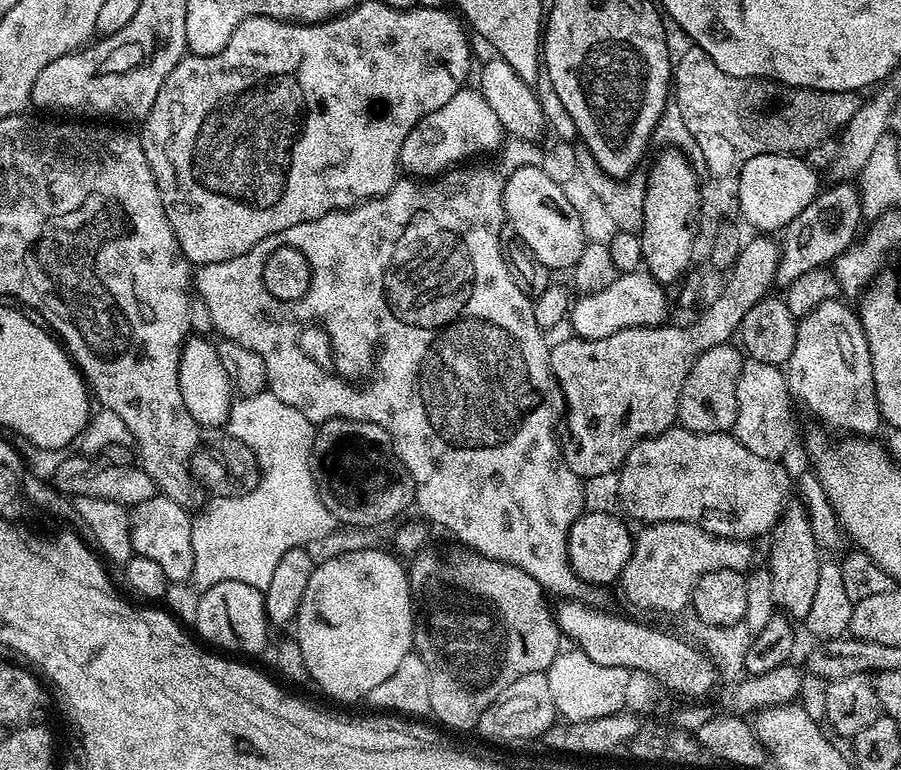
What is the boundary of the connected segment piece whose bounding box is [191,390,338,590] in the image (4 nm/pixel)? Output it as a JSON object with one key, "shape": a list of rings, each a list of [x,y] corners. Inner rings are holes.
{"shape":[[[271,390],[237,399],[228,415],[226,431],[231,439],[250,446],[260,467],[260,481],[252,492],[242,497],[218,496],[209,499],[199,513],[201,516],[197,515],[193,519],[194,570],[191,583],[197,584],[197,589],[203,590],[218,582],[233,580],[246,582],[246,586],[263,590],[270,586],[274,566],[278,566],[278,561],[281,560],[282,554],[286,554],[286,550],[312,546],[315,540],[330,535],[338,528],[338,522],[320,500],[316,480],[312,477],[314,425],[305,416],[298,414],[294,406],[286,406],[286,402],[282,402],[282,398],[278,398]]]}

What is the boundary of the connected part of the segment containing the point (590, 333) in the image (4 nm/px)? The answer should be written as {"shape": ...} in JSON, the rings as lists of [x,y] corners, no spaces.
{"shape":[[[646,270],[621,272],[606,290],[585,292],[575,297],[570,308],[571,331],[584,340],[593,340],[610,338],[610,334],[618,334],[618,330],[658,328],[669,319],[664,292],[665,285],[658,283]]]}

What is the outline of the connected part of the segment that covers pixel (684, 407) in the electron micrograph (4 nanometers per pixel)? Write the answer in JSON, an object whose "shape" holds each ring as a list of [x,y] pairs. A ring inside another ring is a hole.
{"shape":[[[732,342],[710,346],[710,350],[696,359],[694,366],[690,366],[690,374],[686,374],[686,382],[682,382],[676,415],[679,427],[702,434],[732,432],[735,429],[738,418],[736,387],[745,359],[745,353]]]}

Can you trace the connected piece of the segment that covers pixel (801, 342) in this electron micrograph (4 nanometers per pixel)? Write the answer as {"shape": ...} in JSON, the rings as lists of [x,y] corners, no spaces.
{"shape":[[[840,298],[827,300],[826,302],[819,304],[814,310],[810,310],[810,314],[799,317],[797,341],[794,343],[793,353],[790,354],[790,358],[786,363],[788,392],[799,407],[801,404],[810,415],[817,416],[822,423],[829,424],[830,427],[837,428],[838,431],[844,432],[840,434],[851,434],[856,438],[872,438],[877,435],[875,432],[878,431],[879,428],[882,428],[882,421],[880,419],[880,411],[878,410],[878,398],[876,397],[876,391],[874,390],[874,370],[872,369],[872,363],[870,362],[870,346],[866,342],[866,334],[860,325],[859,315],[857,315],[853,309],[851,312],[843,302],[845,303],[845,301]]]}

